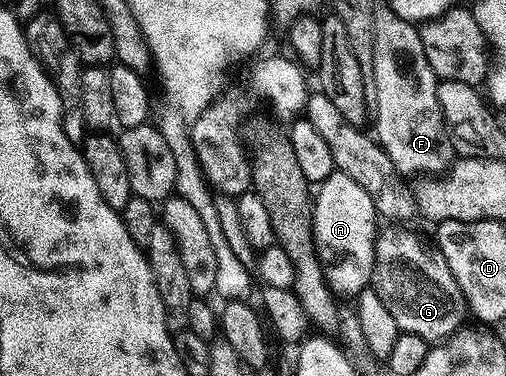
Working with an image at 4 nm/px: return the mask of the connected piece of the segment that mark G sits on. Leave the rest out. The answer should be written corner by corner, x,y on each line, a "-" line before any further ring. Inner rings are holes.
395,223
391,229
380,228
375,239
375,266
371,276
370,288
389,307
389,315
397,319
397,327
405,333
421,335
429,343
438,343
451,336
464,324
463,316
468,316
467,302
463,300
461,287
457,287
457,279
453,279
453,271
449,271
449,263
445,263
445,255
430,240
418,237
413,230

